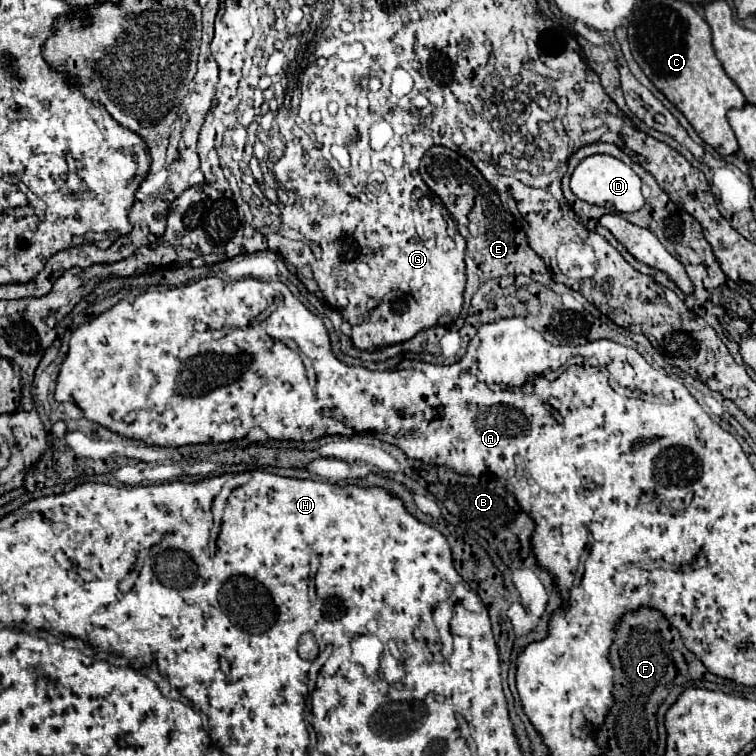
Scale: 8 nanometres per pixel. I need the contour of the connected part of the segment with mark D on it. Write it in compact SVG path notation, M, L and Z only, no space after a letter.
M591 155L587 159L583 159L573 175L571 175L571 191L593 205L601 205L601 207L609 207L617 213L631 213L631 211L639 211L645 205L645 197L641 193L641 177L623 161L615 159L613 155Z

